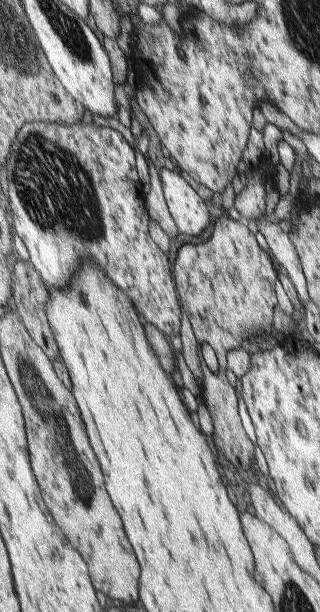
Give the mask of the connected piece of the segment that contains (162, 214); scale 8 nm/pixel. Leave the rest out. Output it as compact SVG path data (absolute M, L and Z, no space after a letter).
M148 154L144 157L148 167L148 193L145 194L144 204L147 215L150 215L154 221L160 226L160 229L167 234L168 237L174 237L177 234L176 225L172 222L171 216L167 211L163 194L161 191L161 184L159 181L159 174L148 158Z

